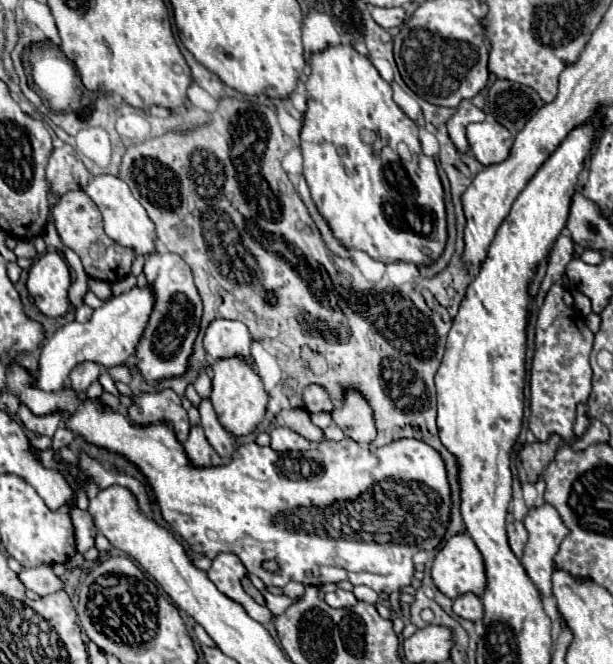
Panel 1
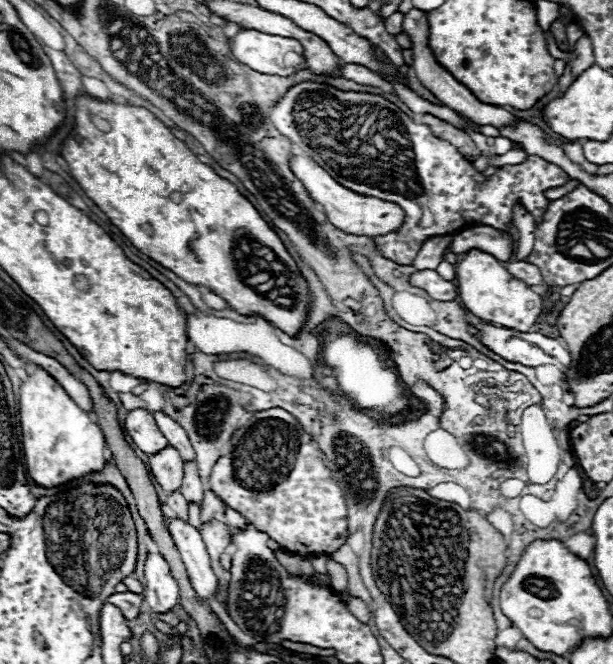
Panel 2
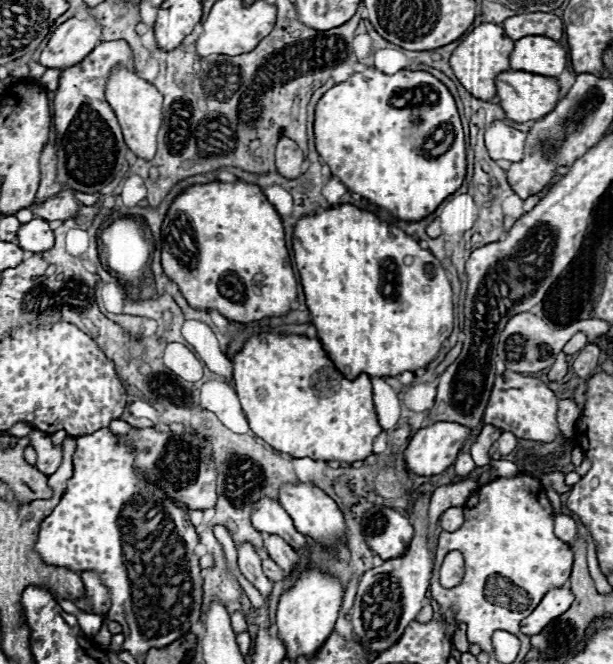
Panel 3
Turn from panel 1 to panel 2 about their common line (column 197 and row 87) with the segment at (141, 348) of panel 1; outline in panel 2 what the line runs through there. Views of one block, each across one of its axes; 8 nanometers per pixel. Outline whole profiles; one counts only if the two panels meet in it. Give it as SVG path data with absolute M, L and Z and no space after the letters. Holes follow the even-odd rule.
M308 80L288 88L282 100L272 108L270 118L290 142L294 142L314 162L324 166L328 174L336 178L336 182L356 190L356 194L368 194L372 198L384 198L384 202L396 202L404 210L404 224L400 230L372 238L376 250L400 266L410 266L420 246L428 238L446 236L470 224L492 226L500 232L510 232L512 208L516 202L520 202L520 206L524 206L524 210L534 216L538 226L550 202L544 192L568 182L568 174L560 166L550 164L540 156L528 156L516 166L502 166L494 176L484 178L484 174L474 170L474 164L466 160L450 142L434 136L426 124L410 122L412 118L408 118L396 104L378 94L342 92L330 84Z

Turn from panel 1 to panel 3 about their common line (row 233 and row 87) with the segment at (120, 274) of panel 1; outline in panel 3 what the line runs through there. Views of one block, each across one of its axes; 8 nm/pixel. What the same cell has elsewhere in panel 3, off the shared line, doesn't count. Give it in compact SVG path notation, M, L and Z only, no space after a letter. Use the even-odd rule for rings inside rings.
M100 42L82 62L60 72L54 98L54 126L58 138L58 180L78 192L100 192L120 172L128 170L126 144L112 108L104 98L106 80L114 64L128 66L130 48L126 42Z

